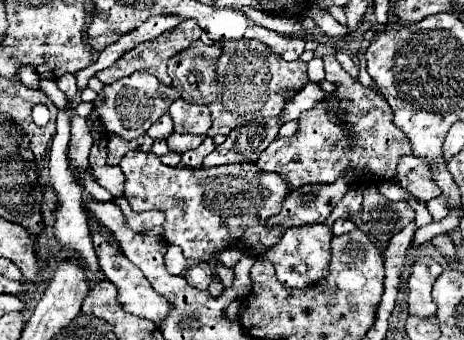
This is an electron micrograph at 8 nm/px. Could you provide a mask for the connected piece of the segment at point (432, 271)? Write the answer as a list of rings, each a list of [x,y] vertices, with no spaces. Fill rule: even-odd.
[[[430,256],[416,260],[412,274],[408,278],[408,310],[410,316],[432,318],[436,314],[436,304],[432,302],[432,286],[444,268]]]

